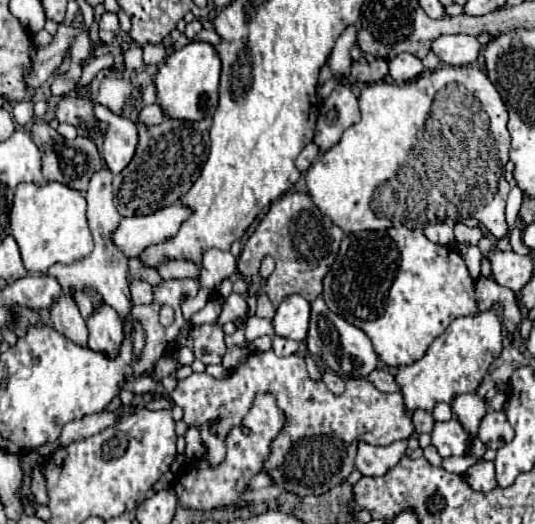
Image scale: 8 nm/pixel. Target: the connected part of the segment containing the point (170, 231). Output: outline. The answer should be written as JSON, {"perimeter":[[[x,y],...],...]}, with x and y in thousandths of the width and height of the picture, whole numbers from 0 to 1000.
{"perimeter":[[[323,389],[279,412],[226,416],[226,431],[219,435],[219,447],[211,447],[211,462],[226,469],[237,492],[249,492],[271,469],[320,454],[350,412],[353,412],[353,397]]]}

